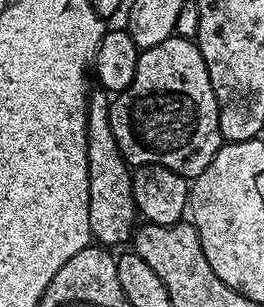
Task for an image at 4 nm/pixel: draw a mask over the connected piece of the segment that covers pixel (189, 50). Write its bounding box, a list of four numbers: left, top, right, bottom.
[110,35,224,179]

